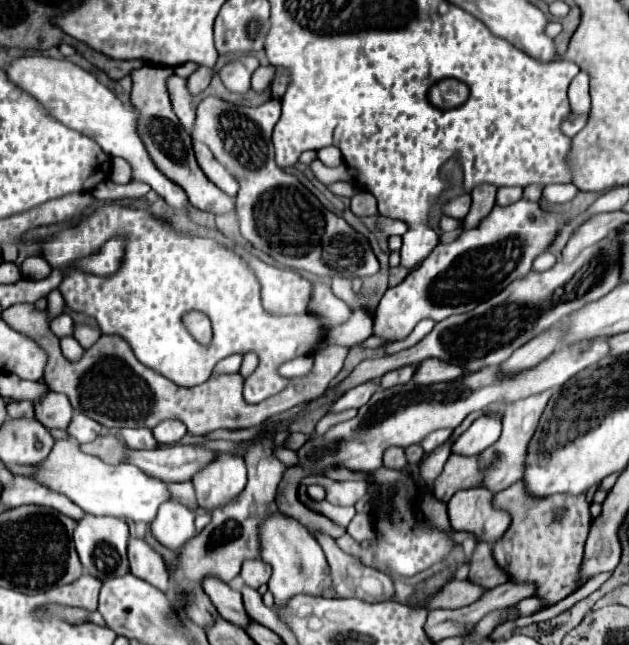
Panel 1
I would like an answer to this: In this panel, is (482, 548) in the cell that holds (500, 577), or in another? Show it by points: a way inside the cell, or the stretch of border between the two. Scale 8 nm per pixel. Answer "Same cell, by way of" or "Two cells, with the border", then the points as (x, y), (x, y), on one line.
Same cell, by way of (487, 565)

